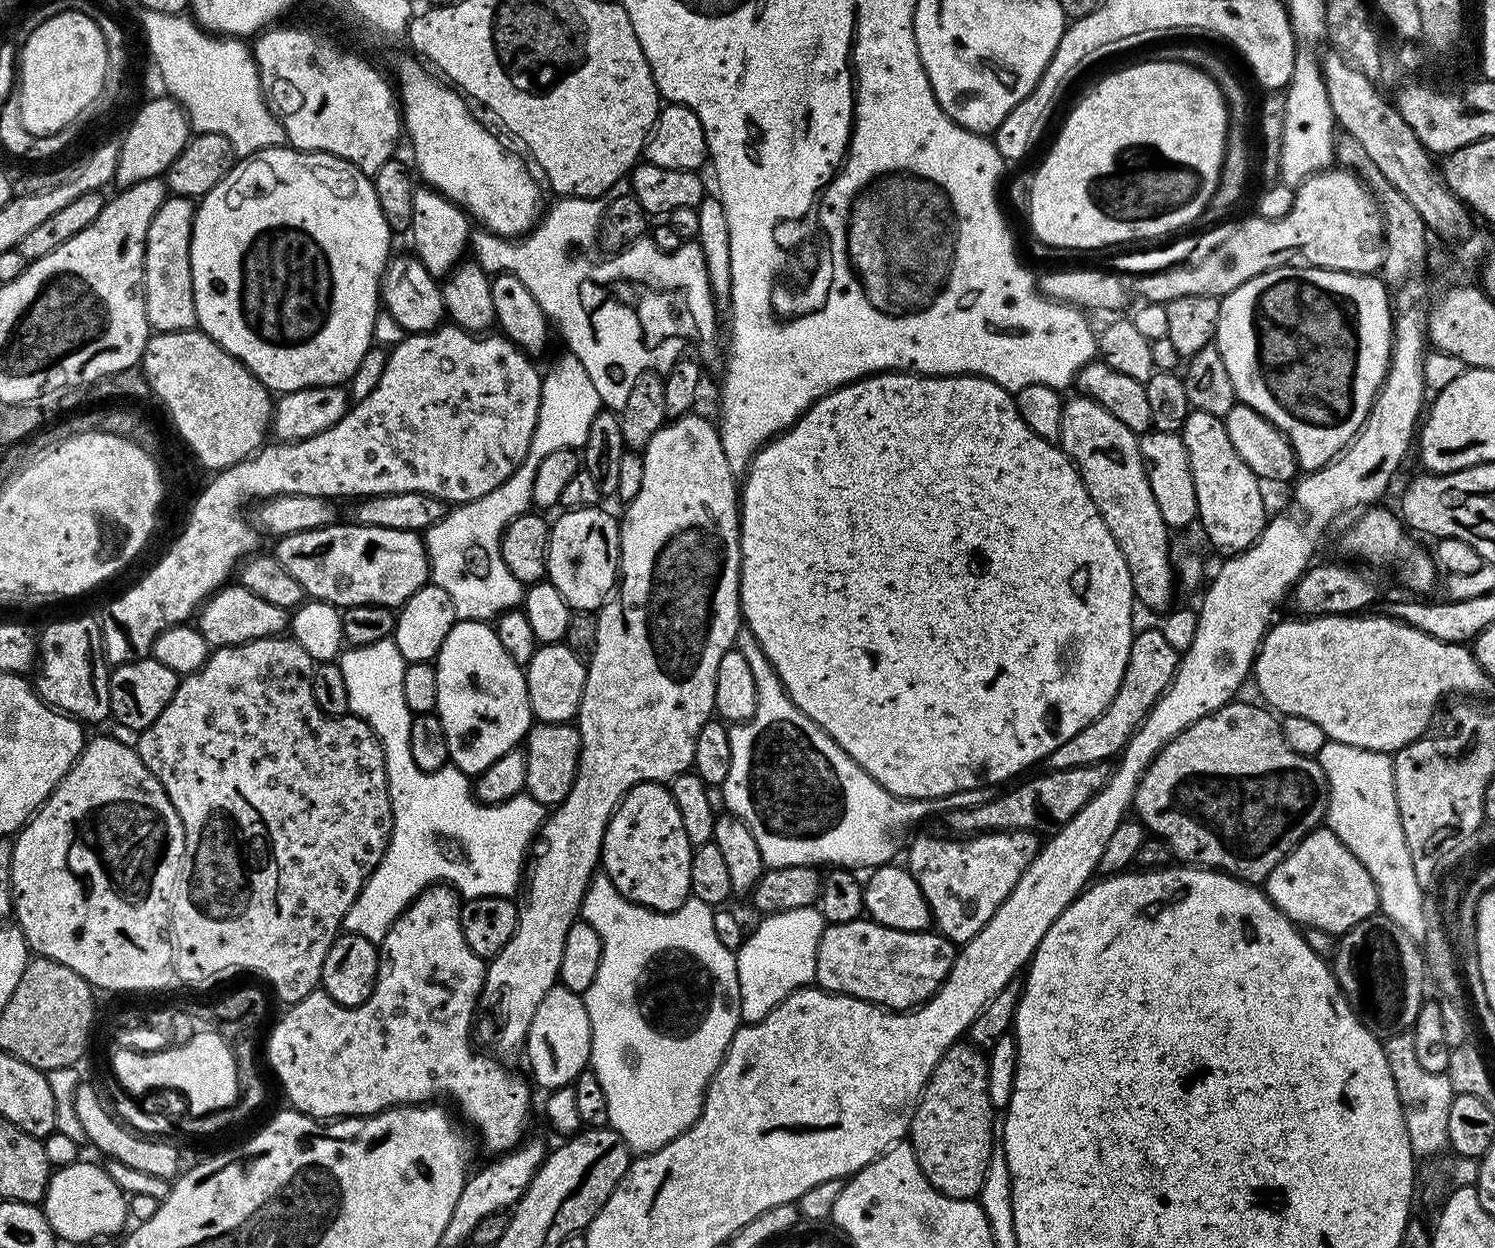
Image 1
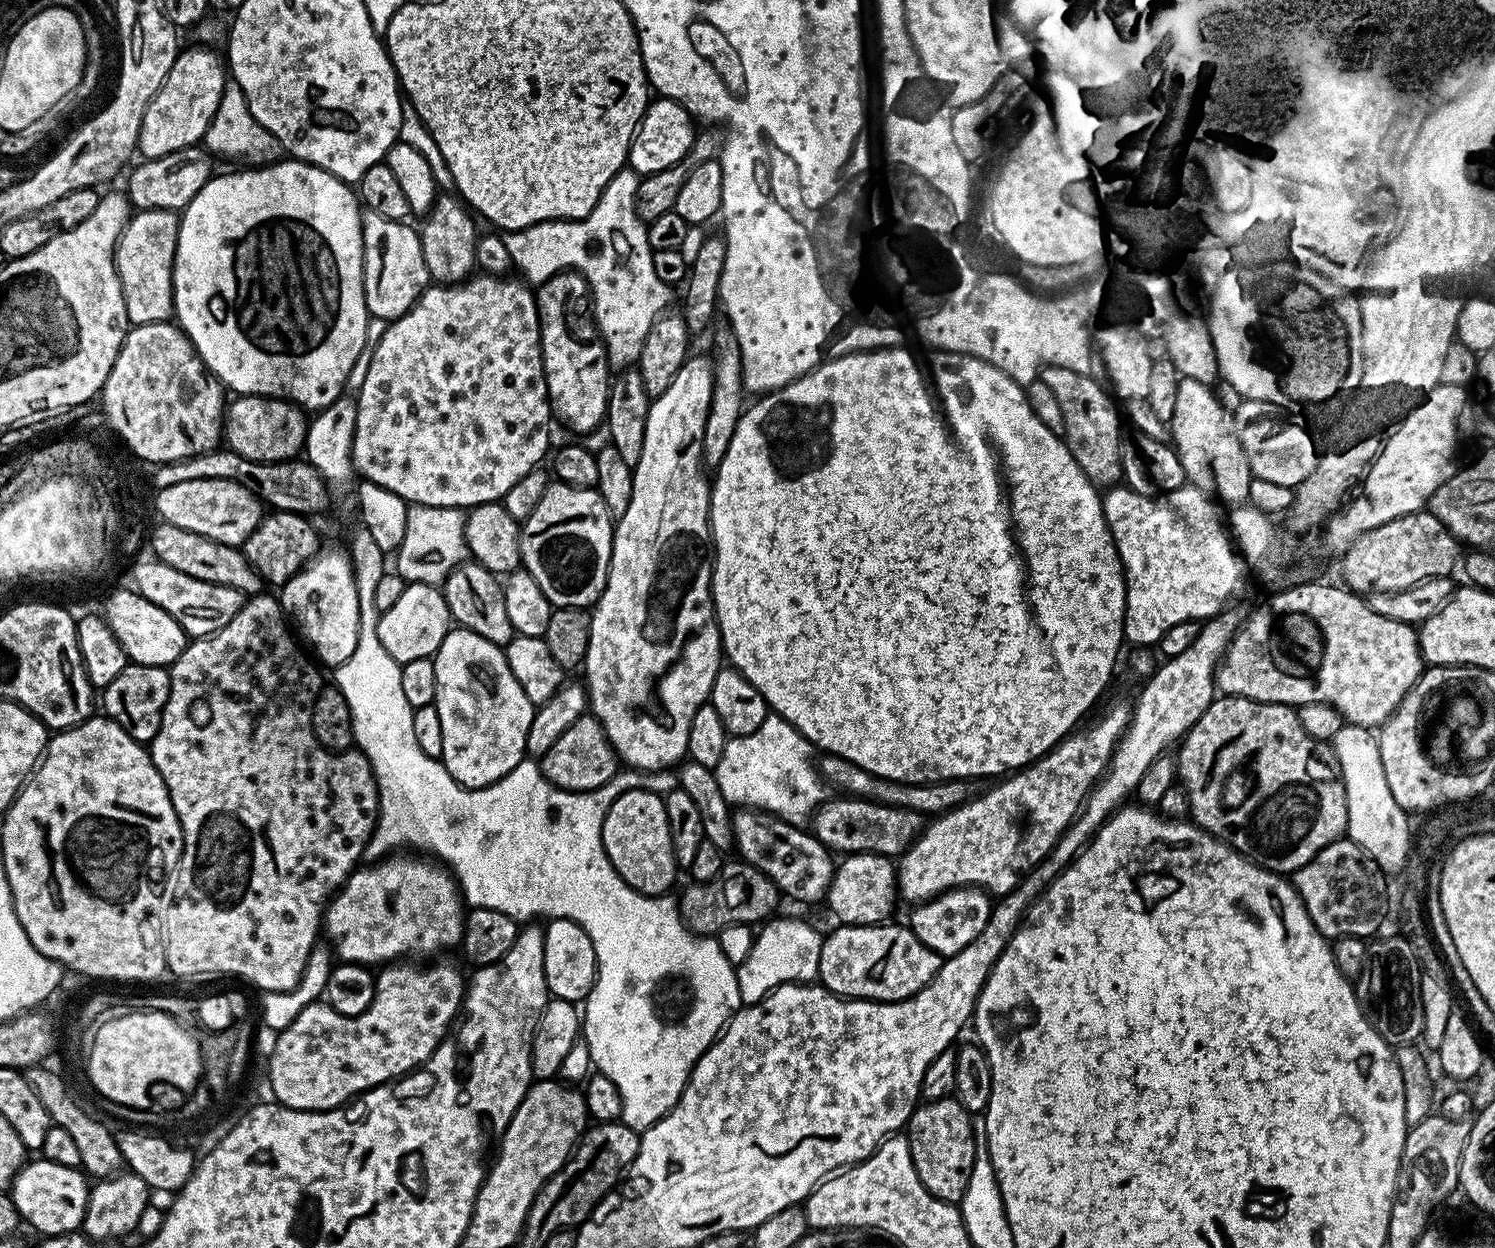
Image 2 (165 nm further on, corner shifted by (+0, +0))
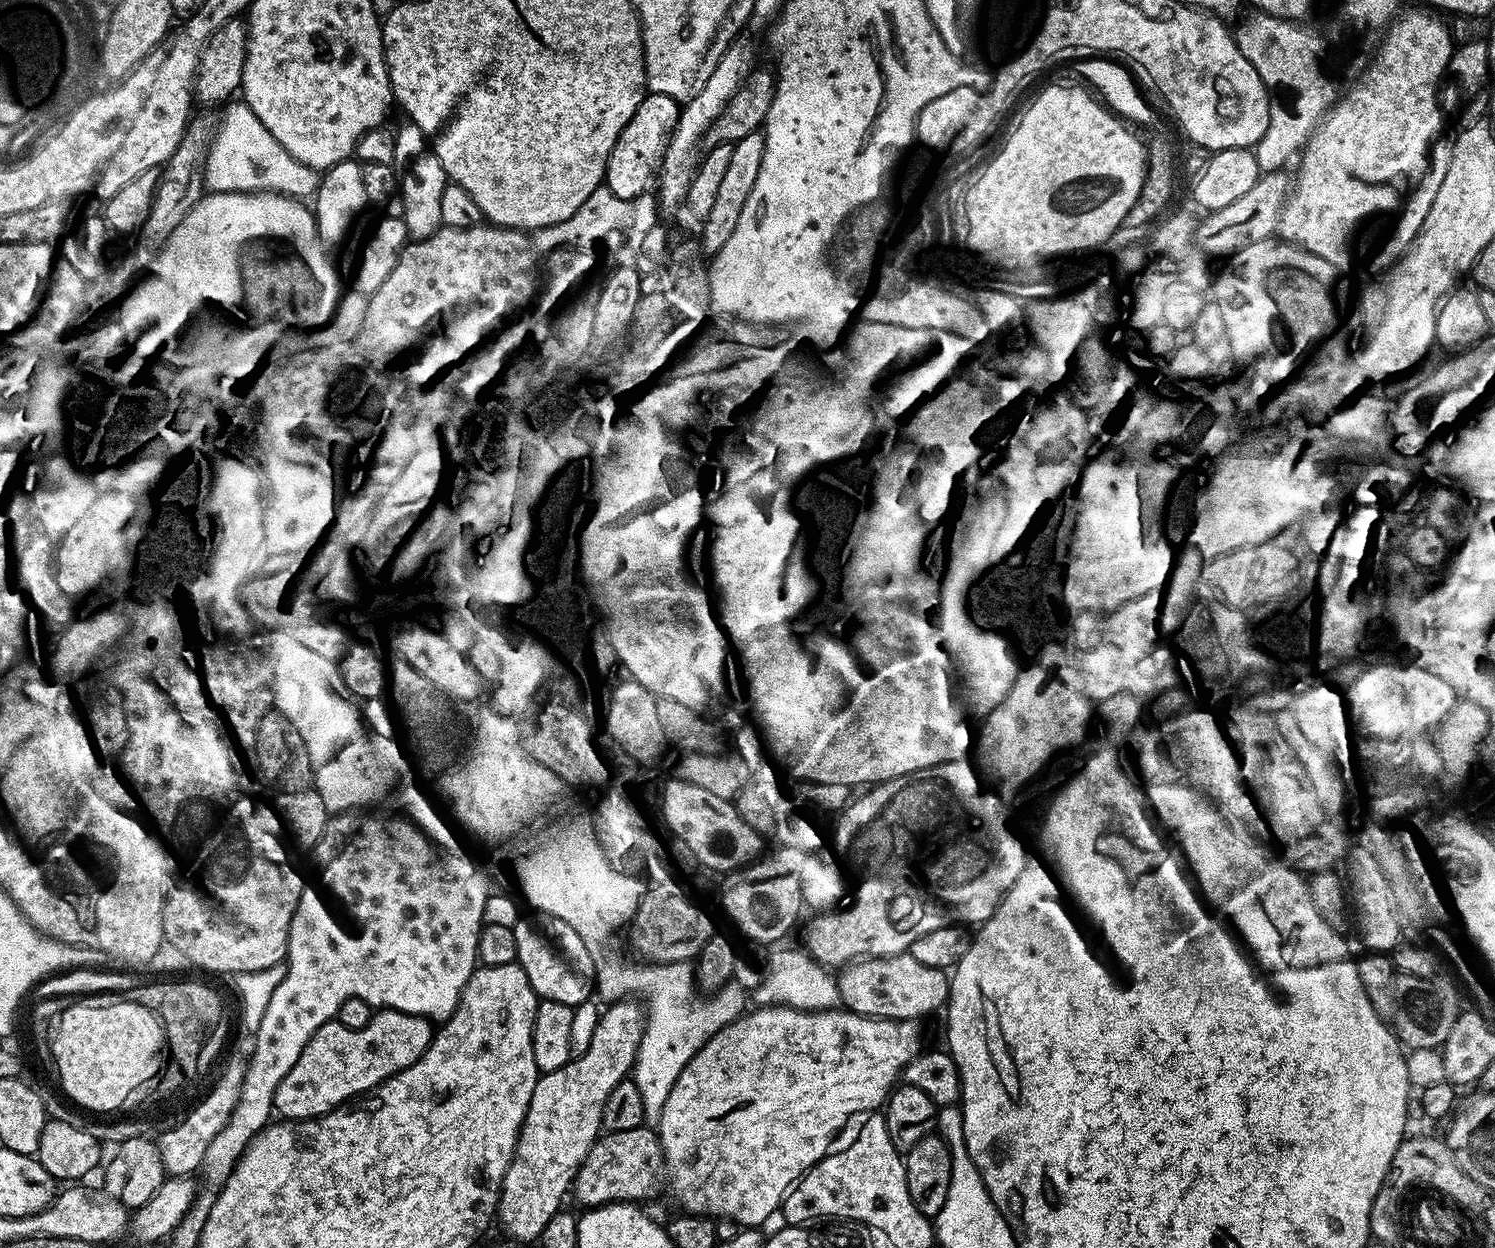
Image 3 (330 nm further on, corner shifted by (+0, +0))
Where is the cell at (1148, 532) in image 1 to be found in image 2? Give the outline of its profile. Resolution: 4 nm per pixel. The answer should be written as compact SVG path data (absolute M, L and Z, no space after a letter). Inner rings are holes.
M1048 365L1041 369L1039 375L1039 379L1054 391L1058 406L1061 407L1064 428L1062 438L1079 468L1095 486L1109 488L1123 479L1121 442L1124 432L1120 430L1120 418L1112 402L1113 397L1101 381L1099 383L1093 378L1089 373Z

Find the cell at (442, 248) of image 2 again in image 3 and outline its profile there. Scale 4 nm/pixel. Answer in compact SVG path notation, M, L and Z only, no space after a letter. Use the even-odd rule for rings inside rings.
M404 122L404 125L394 132L394 165L400 178L400 193L402 194L402 217L411 239L421 242L435 235L443 225L442 194L450 183L442 162L438 162L438 154L434 154L431 143L424 131L418 125Z

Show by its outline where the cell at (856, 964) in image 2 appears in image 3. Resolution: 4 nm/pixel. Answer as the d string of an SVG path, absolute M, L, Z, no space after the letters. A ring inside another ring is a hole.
M910 954L873 956L843 965L836 976L836 985L840 991L840 1004L847 1011L857 1012L860 1016L877 1016L879 1020L920 1020L947 1005L950 976L945 969L925 966Z

